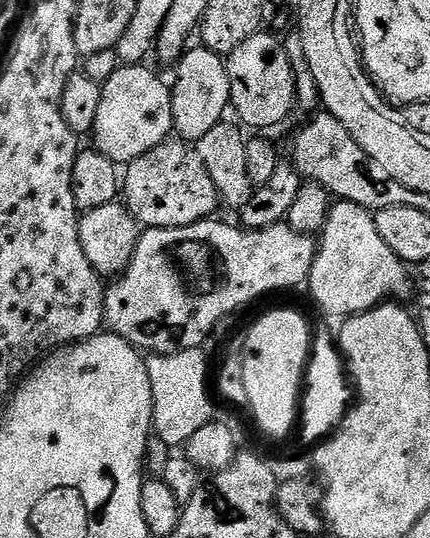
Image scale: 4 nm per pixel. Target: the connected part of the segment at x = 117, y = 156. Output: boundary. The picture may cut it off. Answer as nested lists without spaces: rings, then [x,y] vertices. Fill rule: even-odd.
[[[140,64],[137,66],[120,65],[109,80],[102,83],[101,104],[97,104],[97,120],[93,131],[94,149],[99,150],[109,160],[116,164],[130,164],[137,161],[145,152],[163,145],[172,137],[175,125],[173,124],[173,104],[171,103],[171,86],[163,83],[153,71],[150,65]]]

